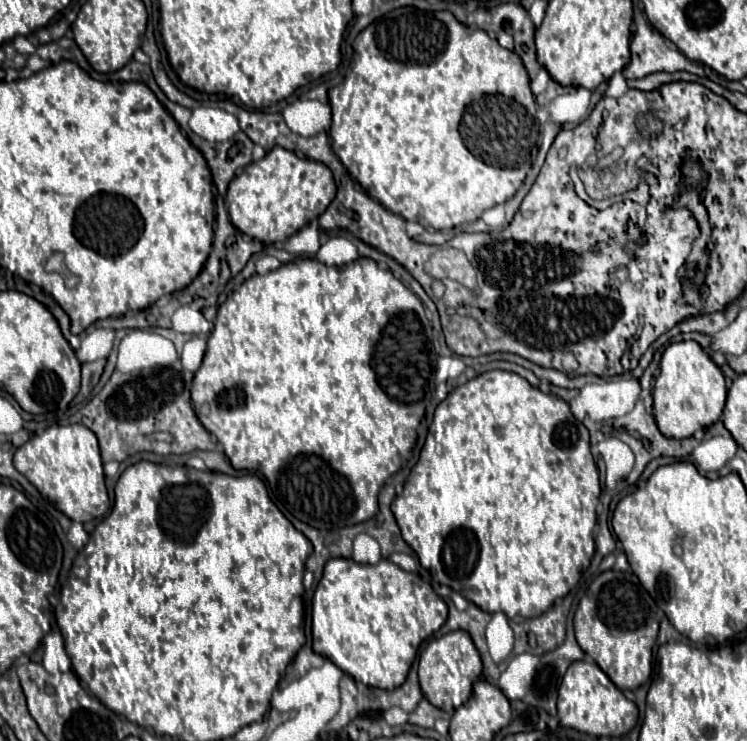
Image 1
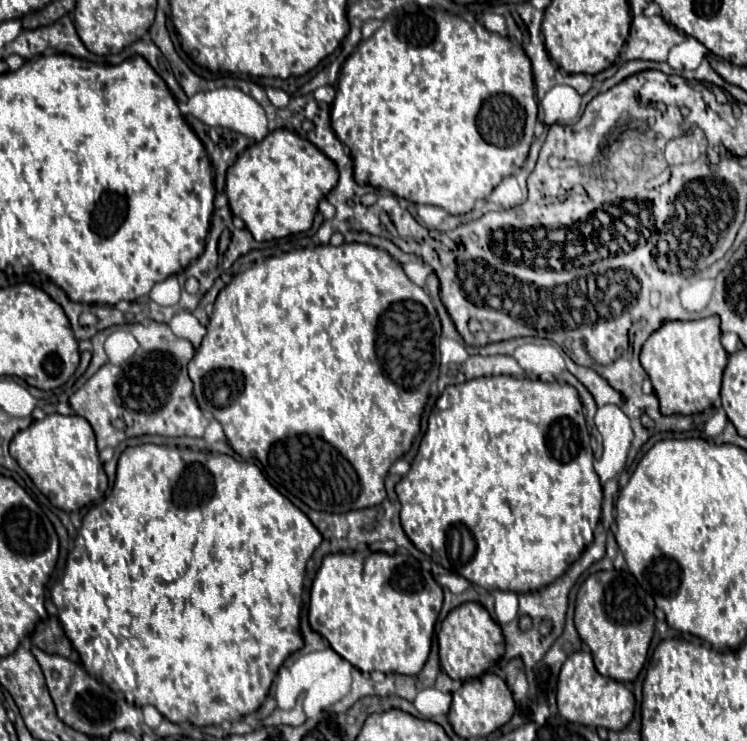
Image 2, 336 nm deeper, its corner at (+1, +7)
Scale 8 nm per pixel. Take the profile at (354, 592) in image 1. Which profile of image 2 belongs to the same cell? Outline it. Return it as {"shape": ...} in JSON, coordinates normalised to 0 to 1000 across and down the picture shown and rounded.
{"shape":[[[438,748],[416,791],[414,839],[440,872],[478,904],[556,912],[577,880],[577,861],[593,818],[593,796],[548,748]]]}

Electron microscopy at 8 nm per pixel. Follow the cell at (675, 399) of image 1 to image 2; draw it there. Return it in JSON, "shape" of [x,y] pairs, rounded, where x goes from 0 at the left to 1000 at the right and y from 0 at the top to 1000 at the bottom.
{"shape":[[[946,426],[936,432],[896,432],[888,435],[858,470],[858,494],[874,516],[874,526],[885,543],[885,559],[936,559],[949,551],[965,526],[968,499],[973,494],[973,472],[965,467],[963,426]]]}

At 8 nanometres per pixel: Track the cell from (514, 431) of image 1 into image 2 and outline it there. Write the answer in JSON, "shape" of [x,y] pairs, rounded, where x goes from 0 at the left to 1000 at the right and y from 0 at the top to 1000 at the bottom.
{"shape":[[[647,507],[636,513],[625,513],[612,521],[598,521],[588,534],[577,561],[572,583],[564,594],[561,610],[545,642],[529,656],[529,664],[537,677],[537,707],[548,729],[572,750],[577,750],[585,761],[590,761],[601,772],[612,772],[625,780],[631,788],[644,791],[649,796],[684,796],[684,799],[714,799],[722,796],[746,777],[751,777],[793,733],[794,715],[805,696],[805,650],[794,632],[794,607],[788,602],[788,583],[783,572],[783,561],[778,559],[780,548],[775,532],[762,518],[748,516],[724,516],[708,510],[687,510],[687,507]]]}

